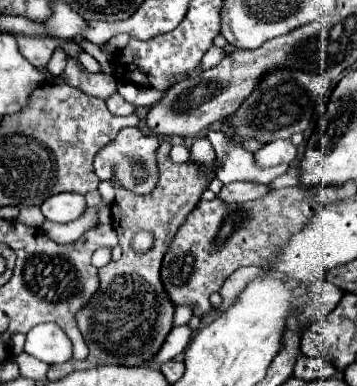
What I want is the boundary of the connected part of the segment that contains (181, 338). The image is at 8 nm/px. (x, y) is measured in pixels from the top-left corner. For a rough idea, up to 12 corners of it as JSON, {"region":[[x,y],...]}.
{"region":[[174,327],[152,363],[164,363],[184,353],[192,329]]}

